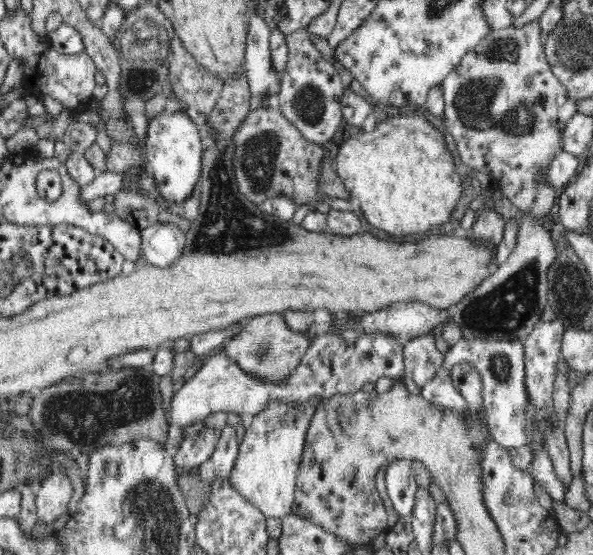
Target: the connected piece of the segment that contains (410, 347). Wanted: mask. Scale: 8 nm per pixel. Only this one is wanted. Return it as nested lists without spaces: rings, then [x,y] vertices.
[[[433,333],[422,337],[403,340],[405,357],[405,374],[418,386],[422,387],[431,380],[444,363],[444,353],[435,345]]]

